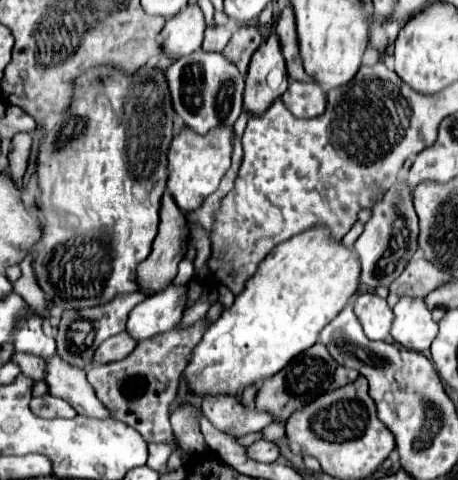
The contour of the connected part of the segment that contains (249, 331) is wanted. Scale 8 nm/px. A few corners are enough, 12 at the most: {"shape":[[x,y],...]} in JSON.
{"shape":[[329,228],[275,246],[183,372],[237,394],[317,342],[359,290]]}

